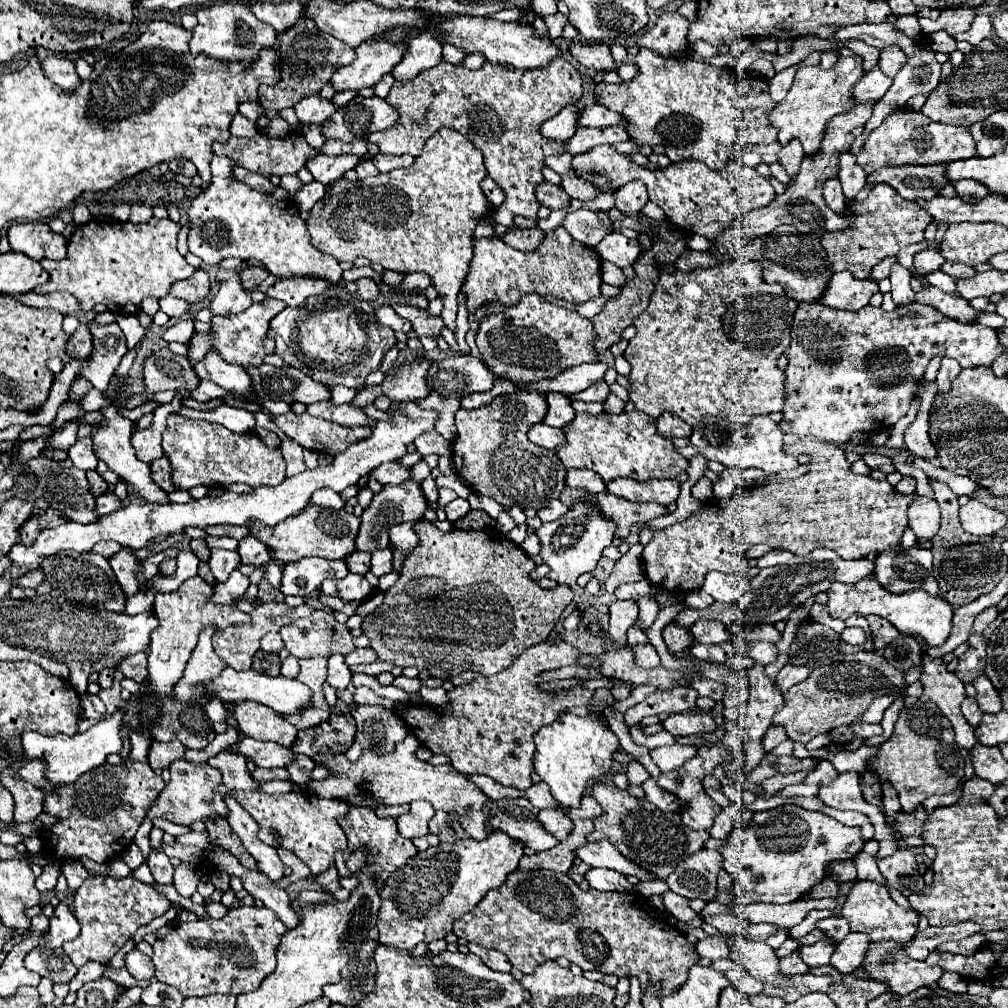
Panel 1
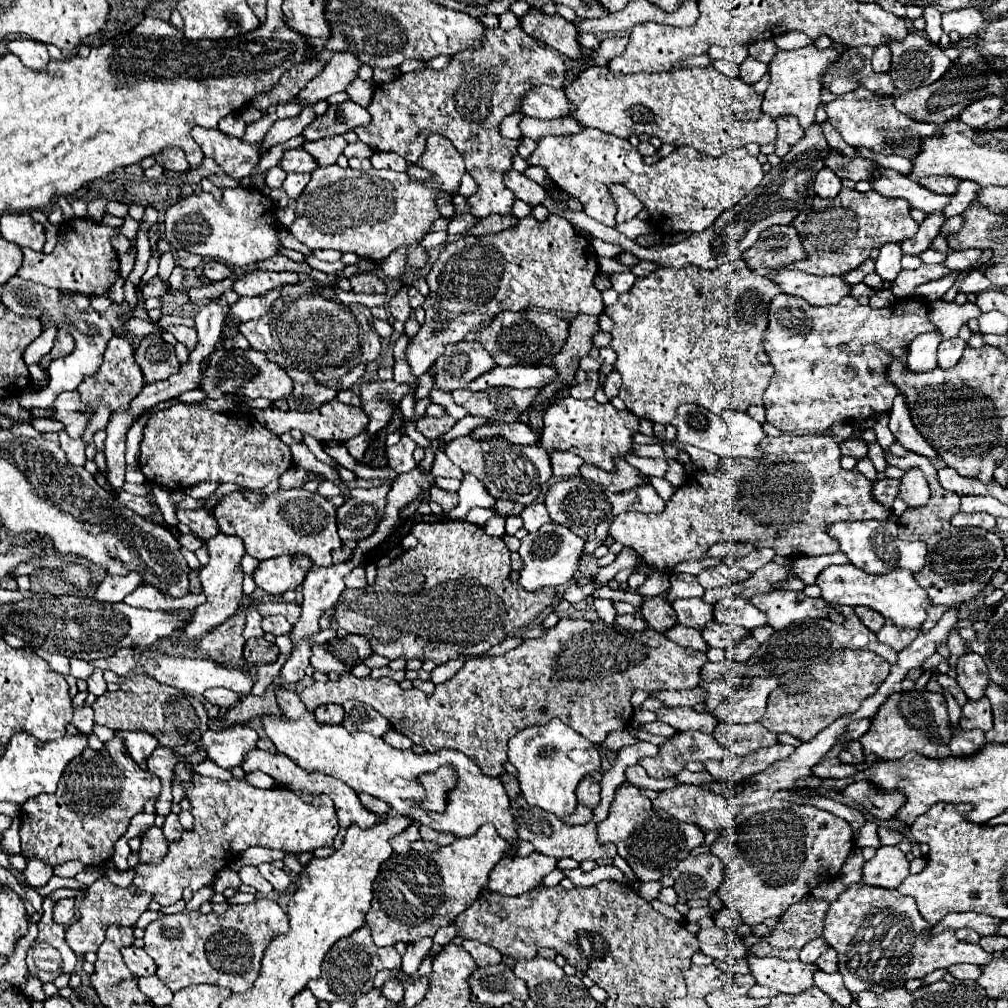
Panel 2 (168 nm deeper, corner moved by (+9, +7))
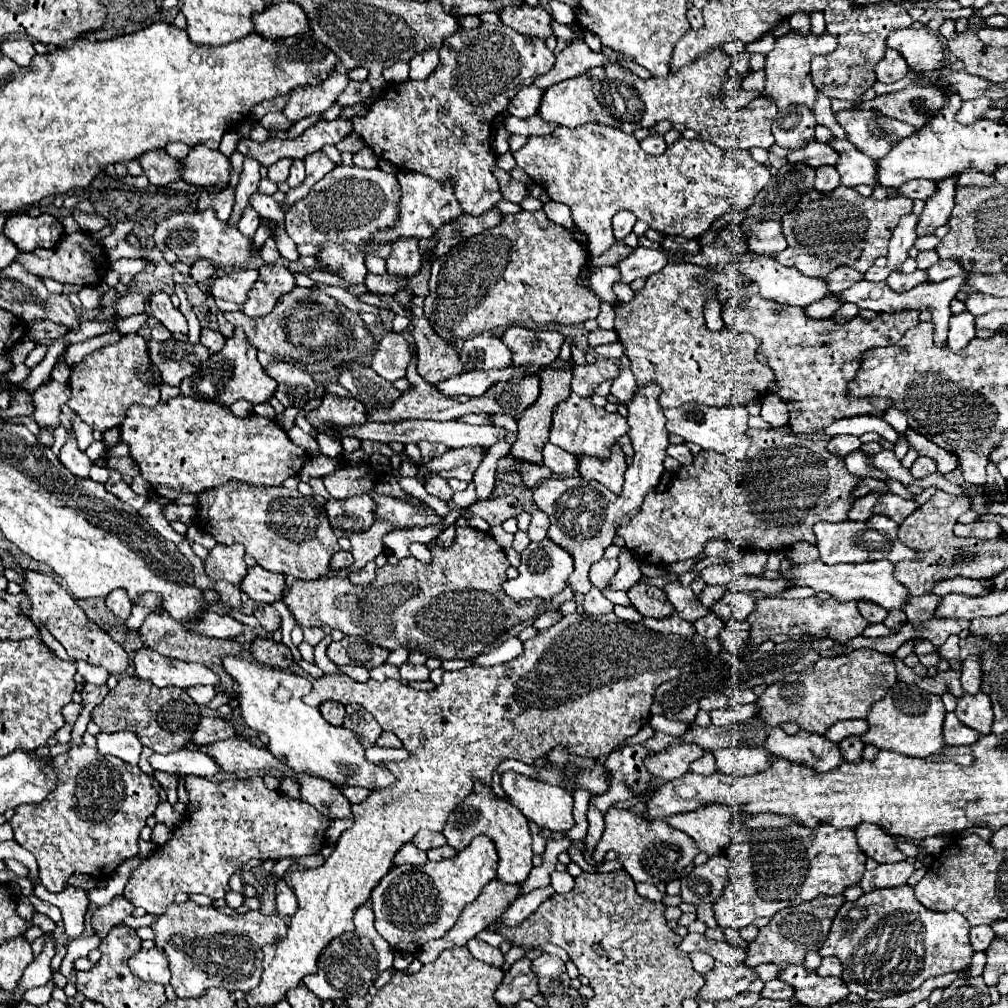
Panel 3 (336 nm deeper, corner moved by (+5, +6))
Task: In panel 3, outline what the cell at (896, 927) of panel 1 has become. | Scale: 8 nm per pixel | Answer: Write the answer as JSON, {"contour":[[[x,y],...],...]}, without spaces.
{"contour":[[[900,886],[900,888],[884,888],[884,890],[872,890],[868,894],[862,894],[856,902],[844,902],[832,922],[832,928],[830,928],[830,934],[824,942],[824,946],[820,948],[820,954],[822,956],[836,956],[840,962],[842,962],[842,980],[844,984],[848,986],[850,992],[856,992],[858,996],[864,996],[868,1000],[882,1000],[882,998],[888,998],[888,996],[898,996],[898,994],[904,994],[904,992],[910,992],[914,988],[918,988],[924,980],[928,978],[934,978],[934,976],[942,976],[942,974],[948,974],[948,972],[960,972],[964,970],[970,960],[972,960],[972,944],[968,940],[968,930],[970,930],[970,924],[966,922],[966,918],[962,918],[962,914],[958,912],[932,912],[928,908],[924,908],[916,898],[914,898],[914,890],[910,886]]]}

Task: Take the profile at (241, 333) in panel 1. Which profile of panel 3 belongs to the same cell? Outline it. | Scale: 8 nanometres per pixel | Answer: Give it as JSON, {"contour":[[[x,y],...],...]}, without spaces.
{"contour":[[[266,264],[260,268],[260,278],[250,290],[242,312],[250,318],[260,318],[272,312],[278,298],[296,288],[294,274],[282,264]]]}

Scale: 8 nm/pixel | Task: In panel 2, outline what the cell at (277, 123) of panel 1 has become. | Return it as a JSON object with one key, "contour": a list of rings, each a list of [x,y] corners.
{"contour":[[[334,53],[332,59],[324,65],[322,73],[318,73],[300,93],[298,93],[298,103],[292,105],[278,105],[276,115],[278,119],[286,117],[296,117],[304,107],[312,107],[318,101],[328,99],[334,93],[344,91],[356,77],[360,69],[360,61],[352,53]]]}

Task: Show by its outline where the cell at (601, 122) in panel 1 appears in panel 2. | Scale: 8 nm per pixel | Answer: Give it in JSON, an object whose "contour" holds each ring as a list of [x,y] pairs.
{"contour":[[[540,85],[530,89],[530,93],[522,97],[522,105],[518,107],[518,111],[526,117],[556,119],[556,117],[570,115],[570,111],[574,111],[574,105],[566,99],[562,89]]]}

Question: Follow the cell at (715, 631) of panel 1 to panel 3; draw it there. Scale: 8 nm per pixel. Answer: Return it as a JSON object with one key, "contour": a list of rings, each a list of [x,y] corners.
{"contour":[[[668,582],[664,586],[664,592],[666,592],[668,600],[672,602],[672,606],[676,608],[676,614],[684,620],[696,622],[698,618],[702,618],[710,612],[710,608],[706,608],[698,600],[698,596],[688,586],[682,586],[680,582]]]}

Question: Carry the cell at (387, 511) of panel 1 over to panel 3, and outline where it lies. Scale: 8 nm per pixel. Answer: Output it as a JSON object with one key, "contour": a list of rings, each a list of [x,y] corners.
{"contour":[[[352,496],[346,500],[332,500],[326,504],[330,526],[334,532],[364,532],[374,524],[376,502],[368,496]]]}

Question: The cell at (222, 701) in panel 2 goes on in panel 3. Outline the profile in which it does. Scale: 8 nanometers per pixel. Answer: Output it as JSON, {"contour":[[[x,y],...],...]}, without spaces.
{"contour":[[[194,686],[194,688],[186,690],[186,692],[188,692],[188,694],[194,698],[194,702],[198,702],[200,706],[208,704],[208,702],[218,694],[214,686]]]}

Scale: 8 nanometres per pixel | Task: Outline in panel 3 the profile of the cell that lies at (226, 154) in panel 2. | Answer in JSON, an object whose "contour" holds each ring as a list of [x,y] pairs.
{"contour":[[[198,144],[182,160],[184,182],[198,186],[216,186],[230,182],[230,158],[224,156],[218,148],[212,150],[204,144]]]}

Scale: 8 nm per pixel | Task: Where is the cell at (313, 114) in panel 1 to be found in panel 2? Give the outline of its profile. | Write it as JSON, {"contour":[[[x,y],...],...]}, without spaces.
{"contour":[[[302,109],[302,113],[298,117],[294,117],[294,119],[278,119],[268,129],[264,139],[260,141],[262,151],[266,153],[272,145],[278,145],[278,143],[284,143],[284,141],[288,141],[292,137],[298,137],[302,133],[302,129],[308,127],[314,119],[316,119],[316,113],[312,109]]]}

